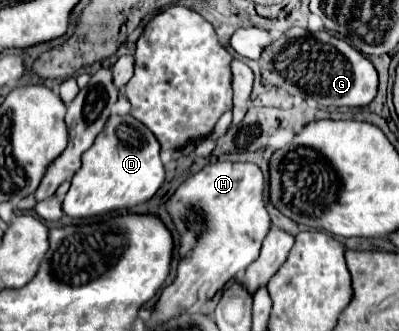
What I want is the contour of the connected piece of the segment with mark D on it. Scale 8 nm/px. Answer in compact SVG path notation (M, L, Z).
M113 115L109 117L105 129L97 135L91 149L83 153L83 165L71 179L71 189L67 191L65 201L63 201L63 213L73 219L89 219L89 217L99 217L111 211L137 207L149 201L157 193L157 189L163 185L163 179L165 179L165 171L159 159L159 141L155 139L155 135L131 115L127 117Z

